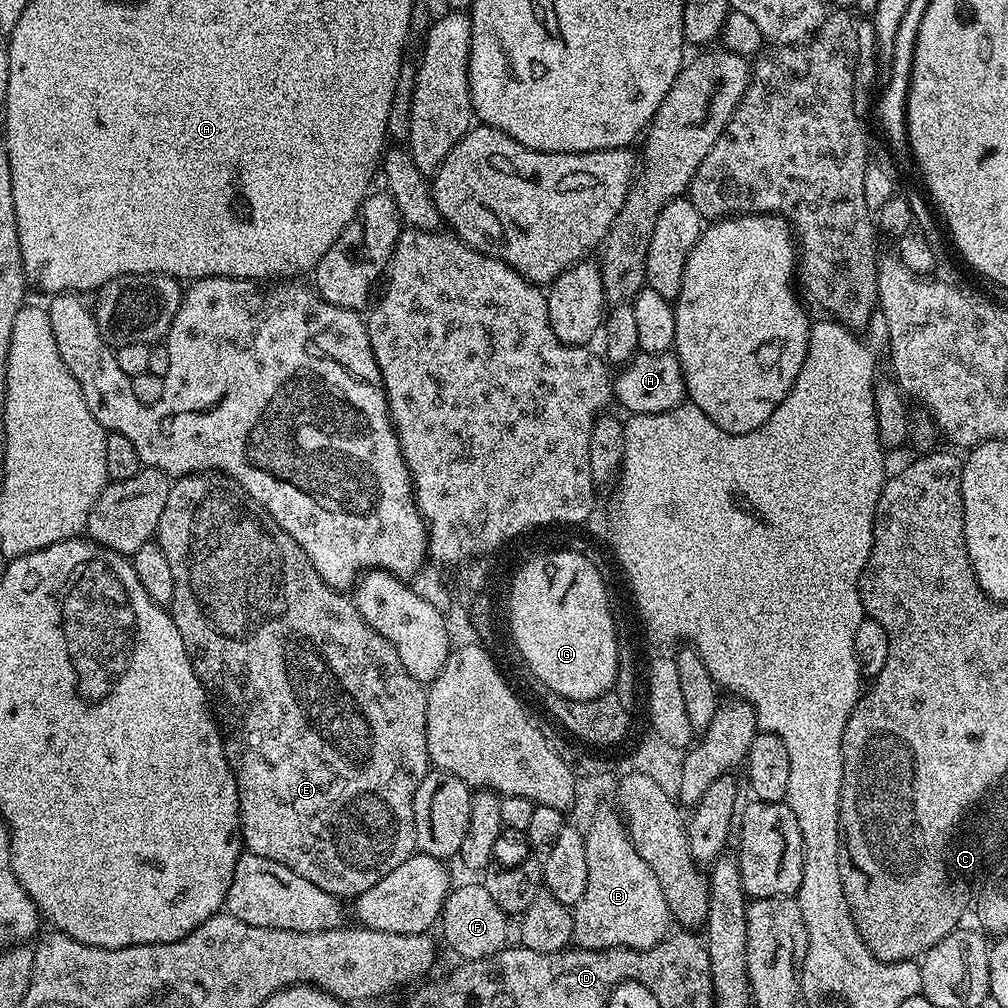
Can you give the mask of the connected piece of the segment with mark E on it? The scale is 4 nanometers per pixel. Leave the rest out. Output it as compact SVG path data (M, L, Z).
M209 470L206 472L192 472L189 476L173 479L168 489L166 510L162 510L162 518L156 527L154 540L155 543L160 545L162 554L166 554L166 562L170 562L170 574L174 574L174 598L170 605L172 621L174 626L178 626L178 634L182 634L182 642L186 646L186 654L194 666L194 674L198 674L198 678L204 683L205 692L214 701L214 715L224 737L224 753L238 786L240 835L243 847L262 858L270 858L282 866L294 870L294 874L302 874L302 878L306 878L306 882L314 882L314 886L318 886L330 894L341 898L361 896L363 892L370 890L370 886L374 886L374 882L382 882L382 878L386 878L386 874L390 874L390 870L395 870L396 867L402 866L402 862L406 862L406 858L410 858L417 851L416 831L414 830L414 794L418 790L422 778L430 770L428 747L426 746L427 687L409 674L406 666L402 664L402 658L398 656L398 650L382 634L378 634L378 630L374 630L374 626L370 626L366 622L366 618L362 618L362 614L356 609L355 599L351 595L345 594L339 588L330 587L322 578L322 574L318 574L318 570L314 570L314 566L310 562L310 558L306 558L302 546L286 530L282 530L282 526L278 526L278 522L274 522L272 515L263 506L258 502L254 502L254 498L250 498L250 494L246 494L246 490L237 480L230 478L226 473Z

